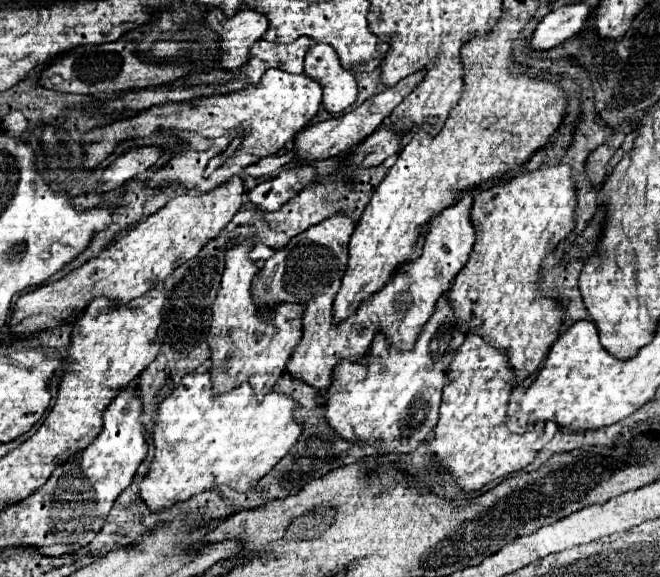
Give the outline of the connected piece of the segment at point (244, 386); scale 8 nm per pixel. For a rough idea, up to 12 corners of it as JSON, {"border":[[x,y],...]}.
{"border":[[186,374],[158,408],[152,512],[228,484],[288,454],[304,424],[276,388],[214,396]]}

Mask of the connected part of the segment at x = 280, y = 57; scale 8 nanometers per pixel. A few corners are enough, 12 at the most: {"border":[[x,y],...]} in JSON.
{"border":[[258,40],[252,56],[268,68],[304,72],[304,56],[314,40],[290,44]]}

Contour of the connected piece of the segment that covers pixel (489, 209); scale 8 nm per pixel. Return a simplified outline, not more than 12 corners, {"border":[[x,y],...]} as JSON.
{"border":[[564,162],[474,192],[462,332],[540,368],[564,306],[540,264],[574,230]]}

